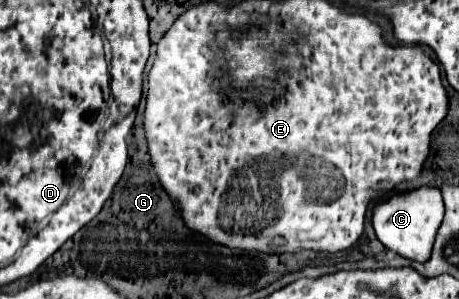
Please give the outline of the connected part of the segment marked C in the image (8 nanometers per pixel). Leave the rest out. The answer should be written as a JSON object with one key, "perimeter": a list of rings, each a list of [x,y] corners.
{"perimeter":[[[423,186],[409,194],[397,194],[391,200],[377,204],[373,210],[373,228],[377,238],[385,248],[397,252],[403,258],[427,262],[431,258],[431,248],[435,242],[435,234],[443,220],[443,198],[437,188]]]}

